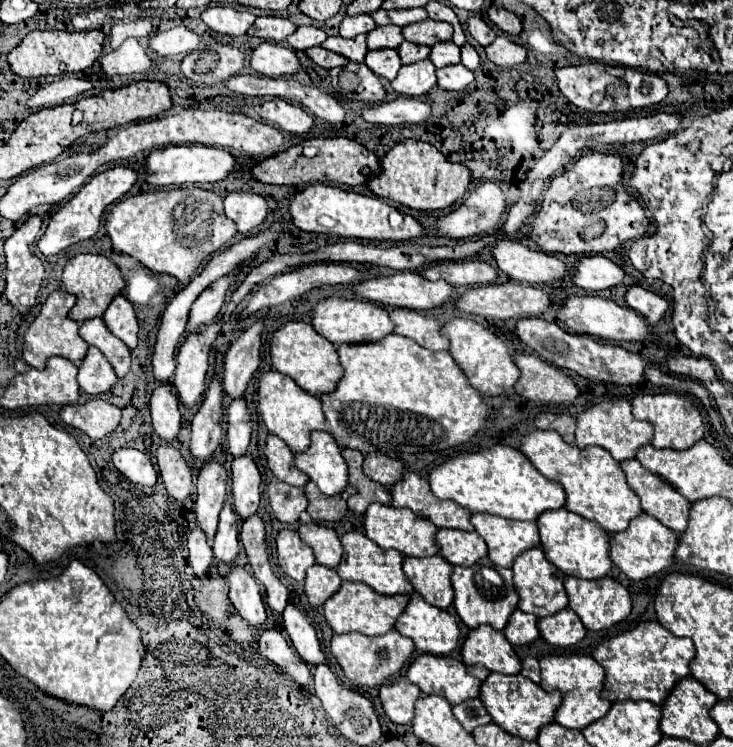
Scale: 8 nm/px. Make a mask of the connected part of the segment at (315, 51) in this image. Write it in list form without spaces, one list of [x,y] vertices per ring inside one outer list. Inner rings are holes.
[[[311,47],[311,49],[305,49],[305,55],[319,67],[323,69],[333,69],[333,67],[341,67],[345,63],[349,63],[343,55],[337,55],[337,53],[331,53],[327,49],[321,49],[321,47]]]

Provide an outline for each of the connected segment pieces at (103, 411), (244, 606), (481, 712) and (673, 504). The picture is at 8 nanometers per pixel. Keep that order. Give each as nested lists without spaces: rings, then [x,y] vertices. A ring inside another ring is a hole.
[[[93,399],[83,405],[63,407],[61,419],[67,425],[87,433],[91,439],[101,439],[119,425],[121,411],[119,411],[119,407],[115,407],[103,399]]]
[[[231,567],[227,581],[229,581],[229,599],[239,611],[239,615],[249,625],[255,625],[255,627],[263,625],[267,615],[265,615],[261,589],[255,577],[245,567]]]
[[[471,699],[471,701],[463,701],[457,707],[453,707],[455,717],[459,719],[459,723],[467,729],[473,731],[479,725],[487,725],[491,723],[491,715],[487,713],[487,709],[483,707],[483,703],[479,699]]]
[[[637,459],[623,461],[623,471],[627,473],[629,487],[639,495],[645,513],[659,519],[665,527],[683,533],[689,521],[691,501],[687,501],[679,491],[665,479],[647,471]]]

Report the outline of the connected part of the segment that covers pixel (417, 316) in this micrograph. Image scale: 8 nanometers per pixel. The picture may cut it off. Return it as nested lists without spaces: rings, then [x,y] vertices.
[[[407,309],[391,311],[391,319],[395,323],[395,333],[411,337],[421,347],[431,349],[431,351],[449,349],[447,337],[441,335],[441,323],[439,321],[425,317],[423,313],[417,313],[417,311],[407,311]]]

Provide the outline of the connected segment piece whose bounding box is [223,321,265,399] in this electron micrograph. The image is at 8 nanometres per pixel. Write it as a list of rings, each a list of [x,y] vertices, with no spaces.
[[[257,321],[249,329],[245,329],[225,355],[223,387],[225,387],[225,393],[229,395],[229,399],[241,397],[247,389],[247,383],[259,369],[263,329],[265,329],[265,325],[261,321]]]

